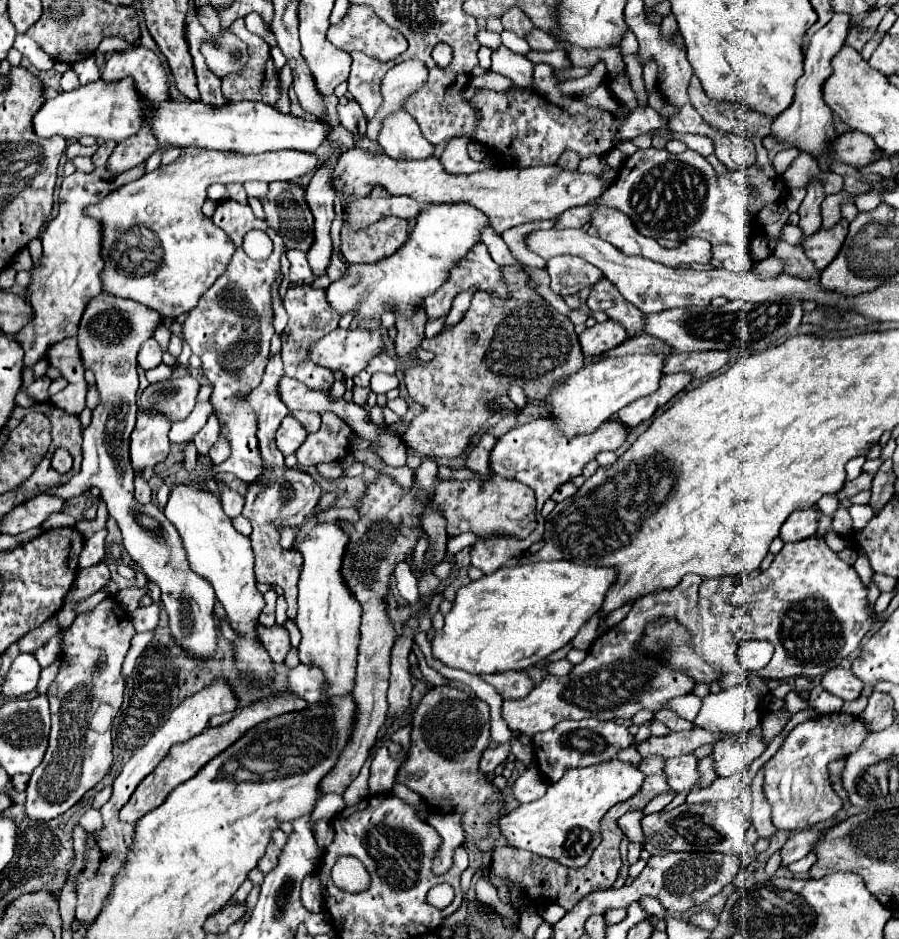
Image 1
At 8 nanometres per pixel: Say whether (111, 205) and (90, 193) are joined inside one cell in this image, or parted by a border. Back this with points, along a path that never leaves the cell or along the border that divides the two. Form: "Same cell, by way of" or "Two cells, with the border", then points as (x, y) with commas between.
Two cells, with the border (102, 231), (102, 223), (96, 220), (96, 218), (87, 215), (85, 213), (86, 208), (89, 205), (98, 203), (109, 193), (120, 189), (128, 183)

